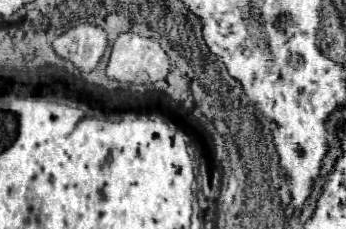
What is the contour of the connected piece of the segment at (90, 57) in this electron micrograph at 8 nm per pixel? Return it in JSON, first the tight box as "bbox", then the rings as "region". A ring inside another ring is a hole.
{"bbox":[52,22,108,72],"region":[[[86,22],[66,30],[52,42],[52,46],[56,54],[74,62],[74,66],[78,66],[80,70],[90,72],[102,58],[108,46],[108,36],[100,26]]]}

